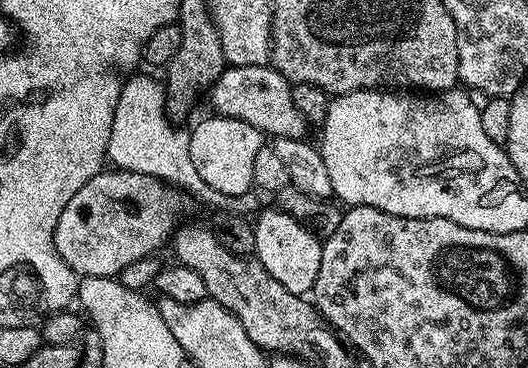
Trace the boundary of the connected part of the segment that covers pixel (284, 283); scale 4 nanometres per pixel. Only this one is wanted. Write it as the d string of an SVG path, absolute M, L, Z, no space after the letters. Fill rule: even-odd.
M277 207L267 209L259 218L254 218L255 253L257 260L265 267L281 287L290 293L307 295L314 290L317 283L317 271L321 271L321 251L323 246L306 225L297 219L285 215Z

